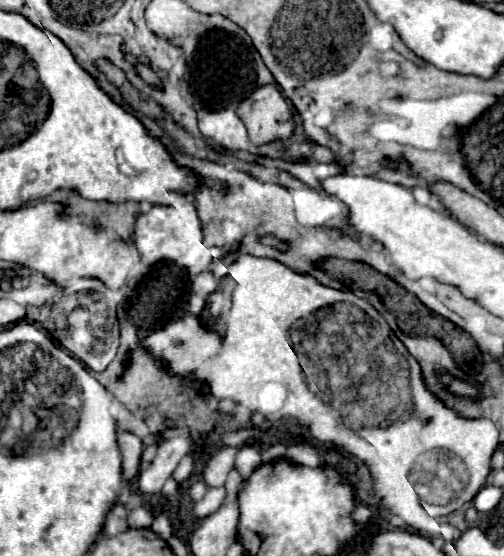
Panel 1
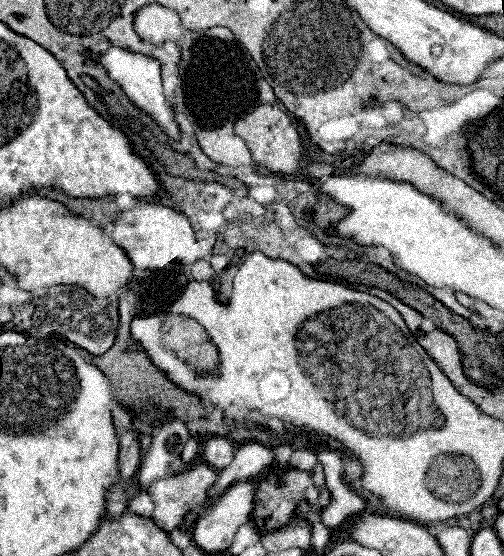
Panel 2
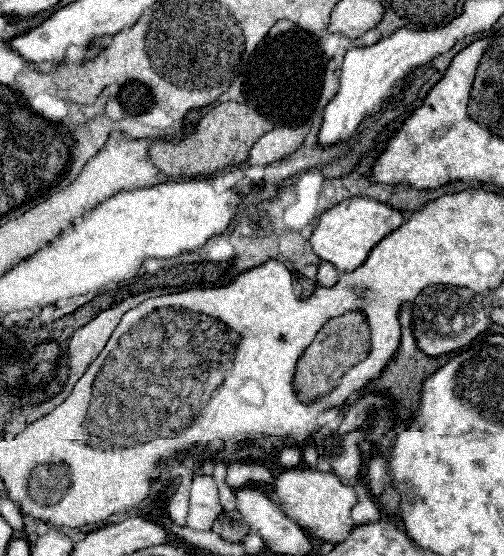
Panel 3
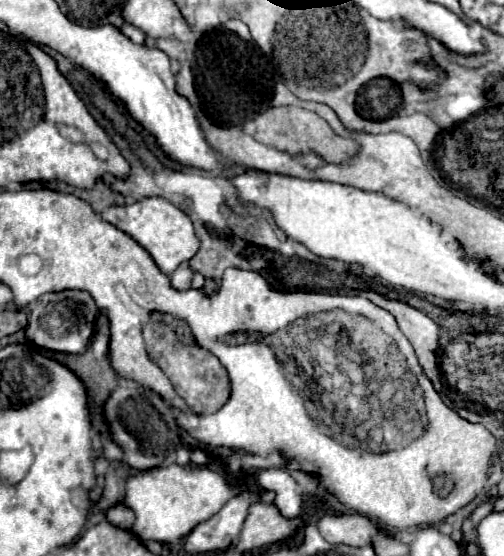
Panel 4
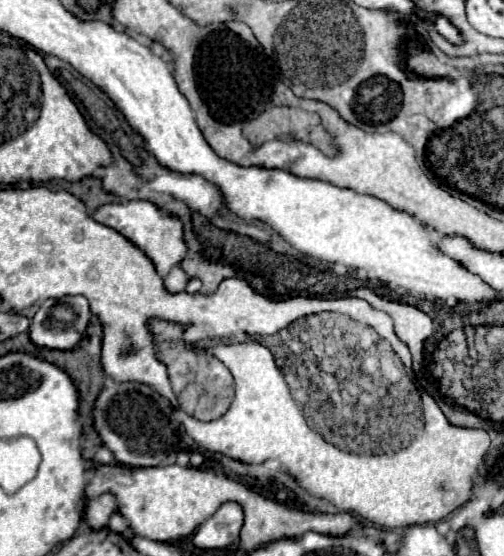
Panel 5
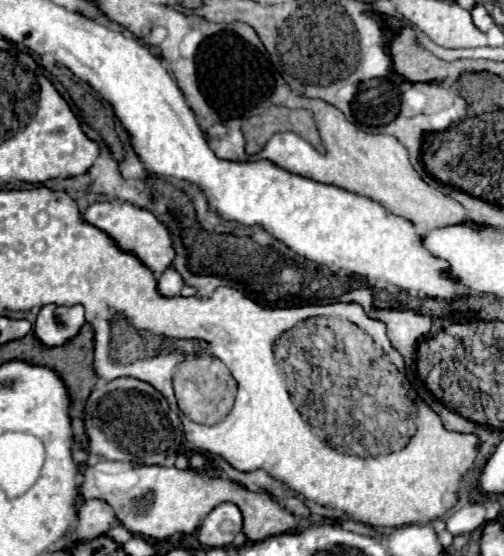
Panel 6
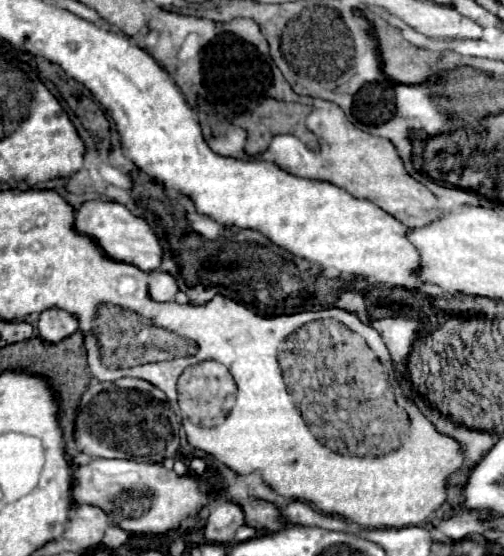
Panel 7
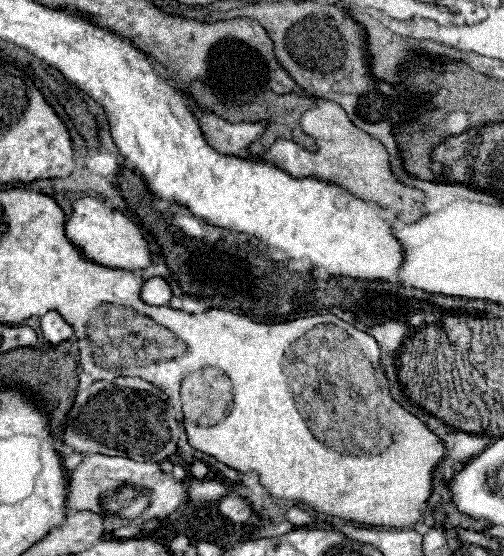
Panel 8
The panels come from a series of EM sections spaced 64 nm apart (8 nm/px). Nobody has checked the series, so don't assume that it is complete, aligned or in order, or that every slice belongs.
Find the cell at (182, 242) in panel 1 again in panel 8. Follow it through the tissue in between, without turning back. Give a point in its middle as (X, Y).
(106, 237)

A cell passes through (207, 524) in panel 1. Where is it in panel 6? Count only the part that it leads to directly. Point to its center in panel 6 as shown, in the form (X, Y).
(224, 523)

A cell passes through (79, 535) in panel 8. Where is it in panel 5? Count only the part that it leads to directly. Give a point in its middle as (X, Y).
(98, 511)

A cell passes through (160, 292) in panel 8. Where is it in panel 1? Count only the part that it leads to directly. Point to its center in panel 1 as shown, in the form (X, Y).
(205, 283)

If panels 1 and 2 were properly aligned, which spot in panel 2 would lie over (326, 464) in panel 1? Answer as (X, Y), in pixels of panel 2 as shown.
(329, 452)

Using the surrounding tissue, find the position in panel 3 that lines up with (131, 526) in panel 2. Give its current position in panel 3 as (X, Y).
(369, 532)

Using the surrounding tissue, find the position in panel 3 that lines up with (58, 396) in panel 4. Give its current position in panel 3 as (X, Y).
(457, 395)

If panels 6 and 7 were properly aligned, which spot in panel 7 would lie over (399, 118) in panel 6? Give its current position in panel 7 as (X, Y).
(399, 118)

